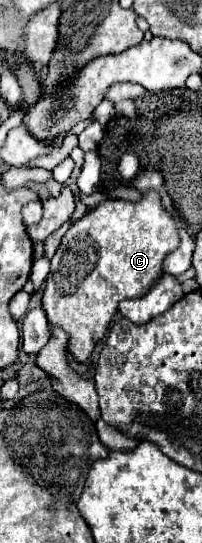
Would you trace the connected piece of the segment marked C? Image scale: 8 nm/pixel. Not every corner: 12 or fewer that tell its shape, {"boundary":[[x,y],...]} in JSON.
{"boundary":[[159,195],[63,235],[43,309],[85,363],[179,247]]}

